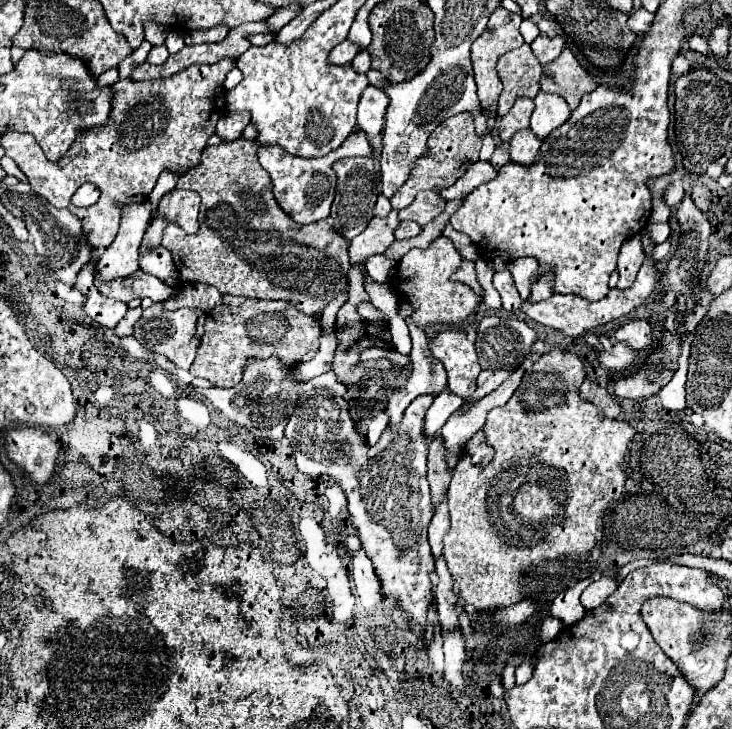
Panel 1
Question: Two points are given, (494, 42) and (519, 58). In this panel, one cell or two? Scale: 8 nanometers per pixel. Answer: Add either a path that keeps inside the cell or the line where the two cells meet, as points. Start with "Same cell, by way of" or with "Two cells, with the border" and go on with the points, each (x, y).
Two cells, with the border (498, 117), (496, 107), (497, 100), (502, 92), (502, 82), (496, 69), (497, 60), (503, 54), (522, 46), (524, 43)

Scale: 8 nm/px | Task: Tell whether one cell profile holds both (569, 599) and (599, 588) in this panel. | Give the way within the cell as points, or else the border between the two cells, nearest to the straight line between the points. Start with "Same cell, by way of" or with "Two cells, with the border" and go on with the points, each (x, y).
Two cells, with the border (586, 611), (585, 607), (582, 607), (580, 597), (583, 593), (583, 590), (585, 590), (585, 588), (587, 588), (587, 585), (590, 584), (591, 576)

